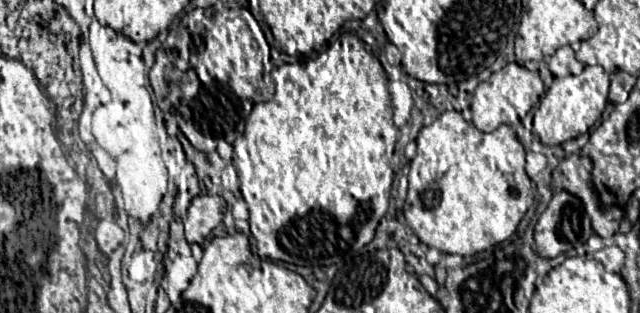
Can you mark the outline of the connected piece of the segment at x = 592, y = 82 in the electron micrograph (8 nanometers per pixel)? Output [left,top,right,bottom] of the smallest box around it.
[534,66,608,146]

